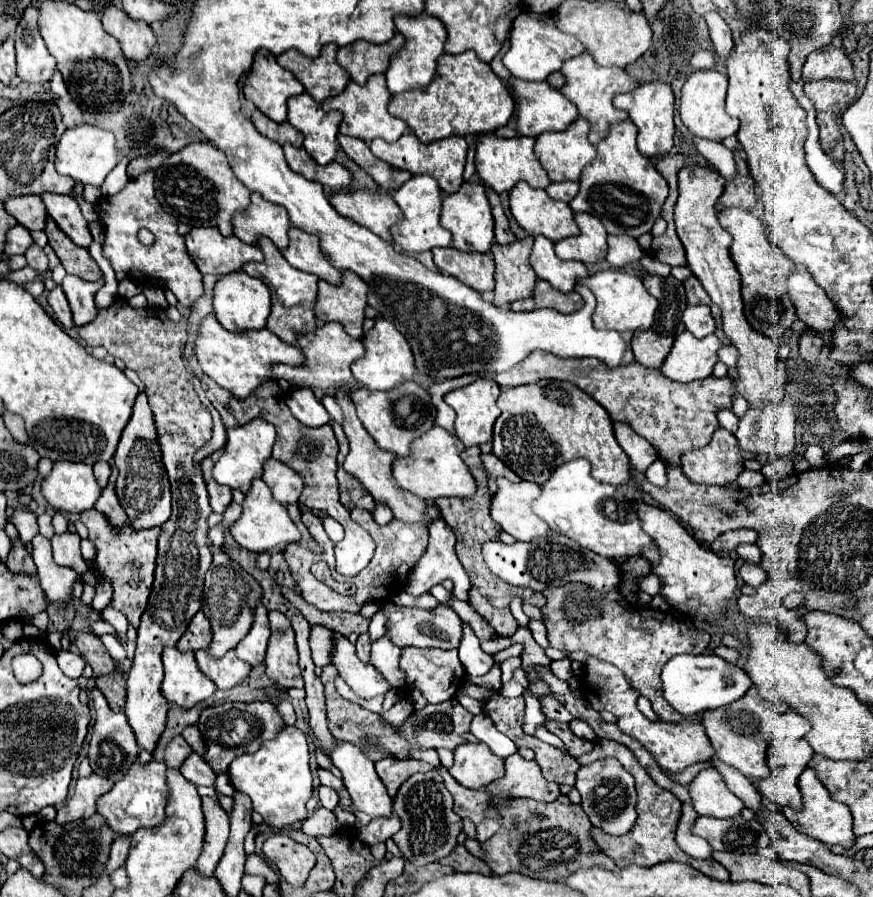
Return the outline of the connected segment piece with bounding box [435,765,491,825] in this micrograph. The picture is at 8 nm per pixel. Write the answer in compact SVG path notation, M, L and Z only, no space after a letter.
M437 765L435 769L443 777L445 787L449 789L449 793L455 799L455 813L459 813L463 819L465 817L471 819L475 825L479 821L483 821L483 813L487 811L487 801L491 801L489 793L487 791L473 791L473 789L467 789L463 785L459 785L443 765Z

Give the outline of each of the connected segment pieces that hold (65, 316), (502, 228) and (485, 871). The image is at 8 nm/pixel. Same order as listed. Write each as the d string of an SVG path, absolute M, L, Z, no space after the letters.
M55 287L51 293L49 293L49 305L53 307L53 311L55 311L55 317L57 317L57 321L63 325L63 327L67 327L67 329L71 329L75 323L73 323L73 317L71 317L71 309L69 309L69 303L67 303L67 299L65 299L65 295L63 295L63 291L61 291L61 287Z
M485 185L485 191L487 191L489 203L491 203L491 207L493 207L493 217L495 217L495 239L497 239L497 243L507 245L507 243L515 241L515 235L513 235L511 229L509 229L509 221L507 221L507 215L505 215L505 211L503 211L503 205L501 205L501 201L499 201L499 195L497 195L491 187L487 187L487 185Z
M457 843L455 849L439 861L441 865L451 865L455 871L471 871L471 873L481 873L481 875L491 875L491 869L485 861L473 857L463 843Z

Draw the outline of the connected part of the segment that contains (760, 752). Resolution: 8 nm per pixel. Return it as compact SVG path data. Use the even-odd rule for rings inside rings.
M751 687L735 705L727 705L727 709L711 709L711 713L703 715L703 727L711 745L717 751L717 757L735 769L739 769L745 777L765 779L769 775L769 765L765 759L767 753L767 739L761 733L759 713L767 709L767 701L759 695L757 687Z

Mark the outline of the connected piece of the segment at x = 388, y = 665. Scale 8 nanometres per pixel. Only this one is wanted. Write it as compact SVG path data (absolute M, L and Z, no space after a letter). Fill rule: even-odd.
M381 637L373 643L371 663L387 681L391 681L395 689L399 689L403 681L403 673L399 673L397 667L399 659L401 659L401 647L397 647L389 637Z

